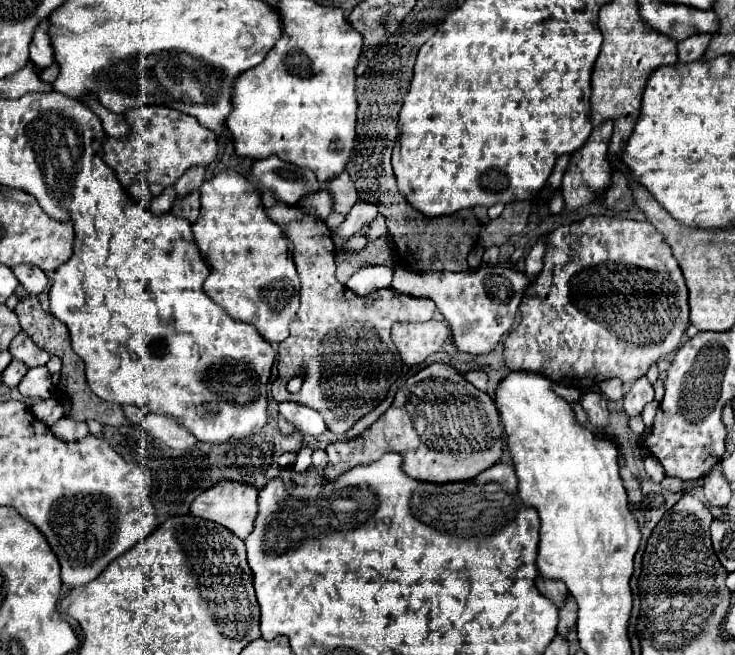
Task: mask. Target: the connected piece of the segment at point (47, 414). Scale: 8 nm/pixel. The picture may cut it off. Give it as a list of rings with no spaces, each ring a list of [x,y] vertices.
[[[49,397],[49,399],[43,399],[41,403],[33,405],[33,413],[35,413],[35,417],[43,419],[43,423],[53,425],[55,421],[59,421],[63,417],[63,405],[59,405],[59,401],[55,397]]]

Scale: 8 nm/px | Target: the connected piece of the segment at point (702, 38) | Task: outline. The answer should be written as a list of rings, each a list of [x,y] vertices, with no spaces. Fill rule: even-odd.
[[[701,33],[701,35],[693,35],[685,41],[681,41],[677,45],[679,49],[679,63],[691,63],[691,61],[699,61],[707,49],[711,41],[711,35],[709,33]]]

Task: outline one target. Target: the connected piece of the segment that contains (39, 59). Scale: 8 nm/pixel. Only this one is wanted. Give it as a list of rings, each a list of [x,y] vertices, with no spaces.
[[[47,19],[39,25],[39,29],[35,31],[35,37],[29,45],[31,51],[31,63],[41,71],[45,67],[49,67],[53,63],[53,49],[49,45],[49,37],[47,37]]]

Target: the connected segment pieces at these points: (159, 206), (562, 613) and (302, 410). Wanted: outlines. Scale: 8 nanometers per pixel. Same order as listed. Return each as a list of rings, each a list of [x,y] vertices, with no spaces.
[[[165,187],[165,189],[163,189],[163,193],[161,193],[161,195],[157,195],[157,197],[153,199],[151,209],[153,209],[155,213],[167,213],[167,211],[171,211],[171,205],[173,205],[175,197],[177,197],[175,187]]]
[[[569,595],[567,601],[559,607],[559,625],[557,625],[557,633],[567,637],[571,627],[577,623],[577,603],[575,599]]]
[[[285,401],[285,403],[279,403],[279,413],[289,423],[293,423],[299,429],[299,433],[303,433],[303,435],[321,435],[327,431],[327,425],[319,417],[319,413],[315,413],[313,409],[305,407],[305,405]]]

